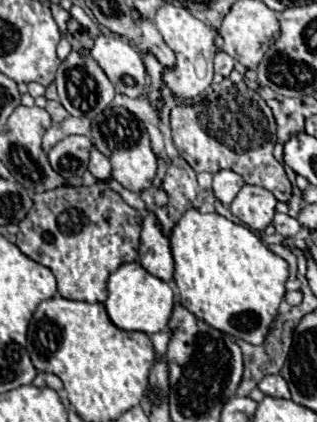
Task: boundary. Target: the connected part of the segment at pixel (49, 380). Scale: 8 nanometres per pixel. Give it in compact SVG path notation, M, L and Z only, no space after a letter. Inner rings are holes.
M43 372L37 374L37 378L33 380L33 384L35 384L35 386L49 386L49 388L53 388L53 390L57 390L57 392L63 388L61 380L59 380L55 374L43 374Z

